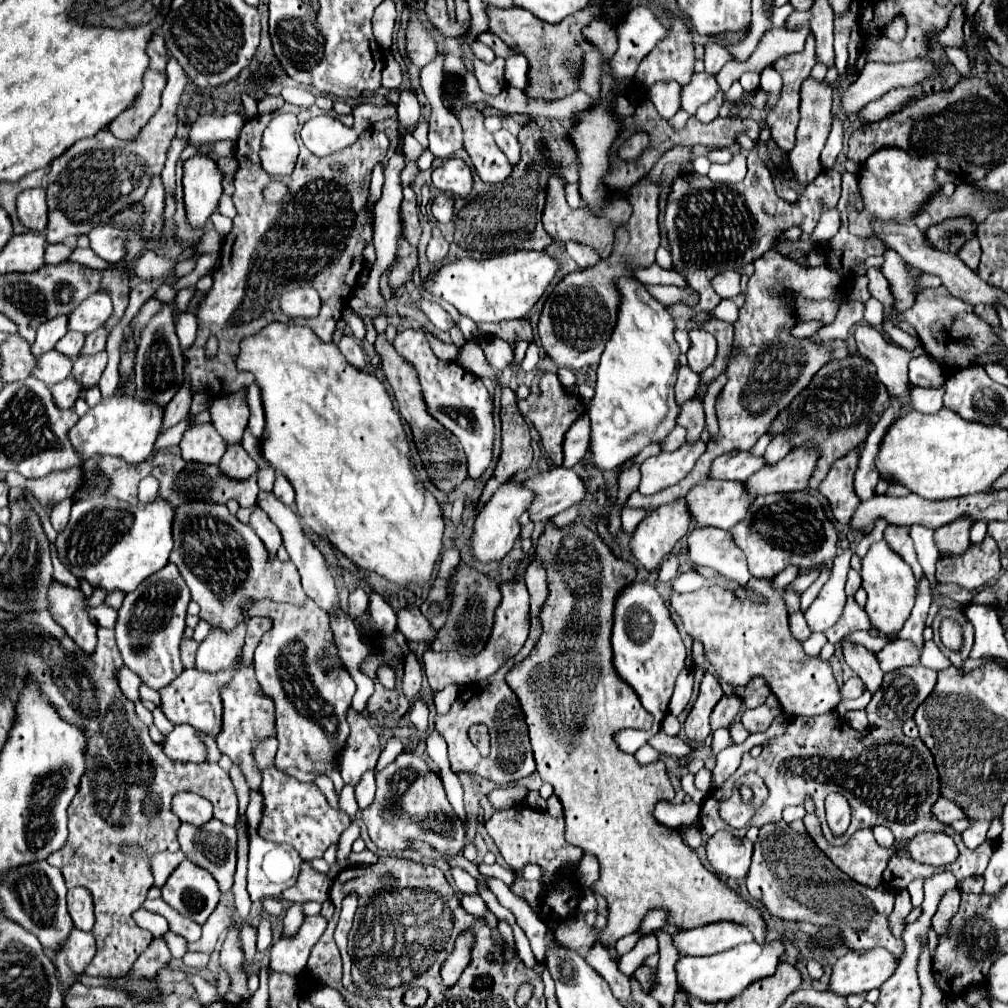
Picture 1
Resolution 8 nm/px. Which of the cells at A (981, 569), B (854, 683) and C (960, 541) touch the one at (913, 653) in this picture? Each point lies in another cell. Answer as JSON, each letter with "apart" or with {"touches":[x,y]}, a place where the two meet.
{"A":"apart","B":"apart","C":"apart"}

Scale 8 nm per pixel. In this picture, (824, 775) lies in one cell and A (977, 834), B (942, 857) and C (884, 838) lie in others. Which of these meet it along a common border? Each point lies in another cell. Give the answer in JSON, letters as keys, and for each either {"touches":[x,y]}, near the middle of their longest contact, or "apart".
{"A":{"touches":[967,846]},"B":{"touches":[931,864]},"C":{"touches":[889,829]}}

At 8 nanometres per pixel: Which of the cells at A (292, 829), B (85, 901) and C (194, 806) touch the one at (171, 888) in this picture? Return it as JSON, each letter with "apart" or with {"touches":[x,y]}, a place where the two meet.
{"A":"apart","B":"apart","C":"apart"}

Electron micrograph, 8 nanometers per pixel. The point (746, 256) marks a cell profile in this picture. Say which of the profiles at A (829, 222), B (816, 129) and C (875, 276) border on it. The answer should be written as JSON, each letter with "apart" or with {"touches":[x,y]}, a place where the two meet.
{"A":{"touches":[820,215]},"B":{"touches":[814,177]},"C":"apart"}

